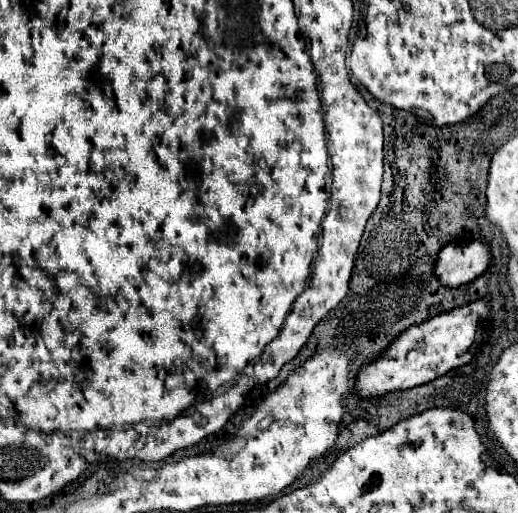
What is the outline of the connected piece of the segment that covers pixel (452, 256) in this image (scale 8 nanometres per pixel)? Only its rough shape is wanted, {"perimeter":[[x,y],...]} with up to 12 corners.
{"perimeter":[[481,241],[449,243],[433,273],[441,285],[459,287],[489,267]]}

